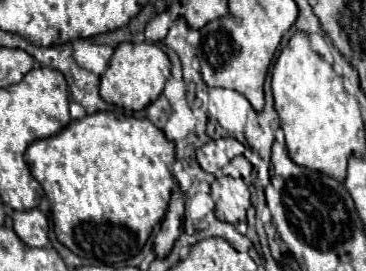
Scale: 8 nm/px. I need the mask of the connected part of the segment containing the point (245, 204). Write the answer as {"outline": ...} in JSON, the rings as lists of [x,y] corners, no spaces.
{"outline":[[[231,176],[215,178],[211,184],[211,198],[215,200],[215,216],[229,224],[245,220],[245,212],[251,206],[250,191],[245,182]]]}

